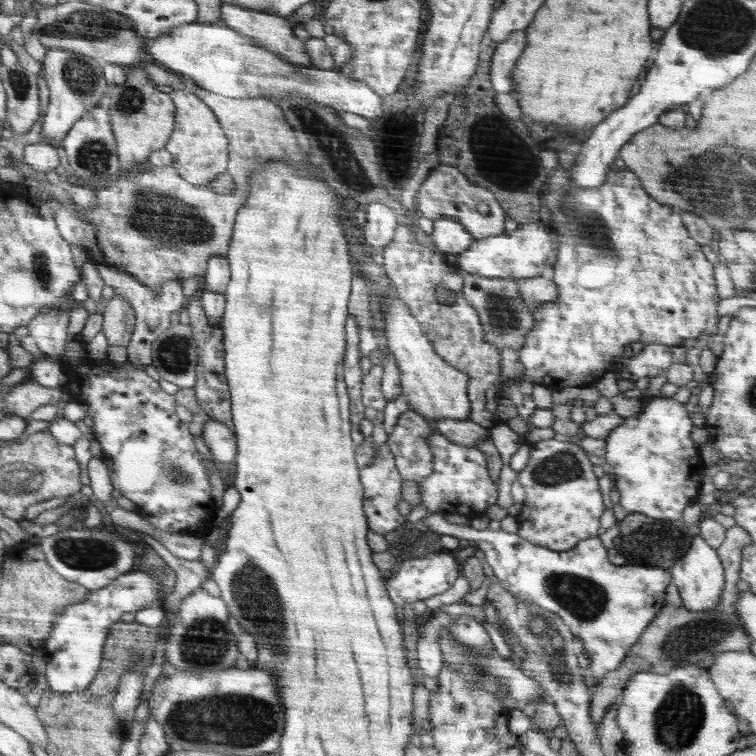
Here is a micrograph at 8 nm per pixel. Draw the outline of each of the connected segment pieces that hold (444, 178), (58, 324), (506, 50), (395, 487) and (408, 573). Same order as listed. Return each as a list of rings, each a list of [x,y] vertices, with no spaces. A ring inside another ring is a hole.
[[[442,164],[433,168],[420,185],[416,193],[416,210],[420,212],[420,216],[433,221],[440,217],[453,218],[477,239],[502,235],[507,218],[503,208],[488,189],[471,183],[456,167]]]
[[[47,311],[28,326],[30,335],[44,354],[55,359],[61,359],[66,354],[69,344],[67,333],[72,323],[71,311]]]
[[[517,30],[510,33],[510,36],[503,42],[497,44],[490,63],[490,82],[496,93],[508,93],[512,96],[512,73],[520,54],[526,46],[526,30]]]
[[[383,443],[376,446],[376,451],[372,461],[366,467],[360,469],[360,478],[364,485],[364,510],[367,510],[368,526],[376,532],[376,534],[386,534],[394,528],[398,528],[404,517],[398,510],[398,502],[402,500],[402,484],[405,481],[398,472],[395,464],[395,458],[389,446]]]
[[[438,551],[422,558],[402,561],[399,563],[398,571],[388,578],[388,594],[391,594],[392,602],[402,606],[402,608],[406,604],[413,604],[416,600],[424,601],[426,598],[436,596],[436,594],[442,594],[461,575],[460,565],[452,554],[446,554],[445,551]]]

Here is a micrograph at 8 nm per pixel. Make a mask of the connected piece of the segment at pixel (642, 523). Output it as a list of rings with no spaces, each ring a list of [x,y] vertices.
[[[626,513],[618,522],[618,530],[613,540],[613,548],[618,554],[642,566],[660,566],[668,570],[688,553],[693,538],[681,521],[655,519],[640,513]]]

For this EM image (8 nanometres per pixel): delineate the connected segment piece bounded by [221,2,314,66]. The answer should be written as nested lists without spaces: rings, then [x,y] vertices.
[[[223,2],[223,17],[221,22],[226,26],[232,27],[239,31],[240,34],[246,34],[258,43],[260,47],[266,50],[275,51],[276,54],[288,58],[288,62],[295,63],[296,66],[314,66],[311,55],[307,53],[307,45],[304,40],[298,39],[294,35],[291,23],[284,17],[279,17],[270,13],[260,12],[257,10],[247,9],[232,3]]]

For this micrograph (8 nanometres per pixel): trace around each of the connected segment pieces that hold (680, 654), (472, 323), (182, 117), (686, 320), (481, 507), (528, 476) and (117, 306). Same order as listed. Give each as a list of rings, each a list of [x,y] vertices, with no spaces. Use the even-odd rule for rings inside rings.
[[[737,524],[730,529],[726,529],[724,542],[715,548],[722,560],[724,570],[726,571],[726,588],[723,590],[722,600],[718,603],[715,610],[708,612],[691,612],[684,607],[674,604],[666,604],[660,610],[658,616],[654,617],[649,628],[643,633],[643,636],[632,645],[628,658],[624,659],[622,665],[618,669],[612,670],[604,679],[599,681],[593,688],[592,699],[590,699],[590,718],[594,722],[597,730],[600,730],[600,722],[604,722],[604,718],[608,718],[608,710],[612,710],[612,706],[621,702],[624,689],[627,688],[628,682],[636,673],[655,671],[662,674],[674,668],[675,665],[683,664],[710,667],[713,663],[710,660],[696,660],[692,656],[696,656],[698,652],[734,652],[748,651],[751,648],[751,636],[743,626],[743,620],[740,619],[739,611],[736,610],[736,604],[740,600],[741,594],[736,587],[739,580],[740,562],[742,550],[746,544],[751,543],[750,533],[746,529],[739,527]],[[712,646],[720,648],[710,650]]]
[[[398,223],[394,240],[388,243],[381,254],[385,274],[391,286],[398,292],[397,298],[419,320],[423,334],[434,346],[434,350],[453,367],[471,376],[469,386],[471,417],[469,420],[490,429],[496,422],[494,414],[486,410],[486,390],[500,378],[500,354],[496,347],[486,342],[483,323],[478,312],[463,296],[464,278],[452,270],[442,259],[440,252],[415,240],[410,226]],[[437,289],[444,289],[453,297],[449,306],[439,304]]]
[[[176,89],[172,93],[175,98],[177,113],[176,130],[171,141],[166,145],[174,158],[174,166],[178,172],[192,184],[208,185],[219,174],[226,172],[228,154],[230,154],[230,139],[226,135],[215,111],[211,109],[197,94]]]
[[[562,166],[554,168],[547,178],[548,184],[543,185],[539,195],[542,198],[542,204],[546,204],[551,210],[552,224],[559,231],[560,242],[562,243],[559,247],[559,258],[555,265],[552,266],[554,269],[553,282],[557,289],[557,300],[548,302],[533,312],[535,327],[527,335],[524,346],[517,350],[519,364],[524,366],[524,373],[514,380],[505,379],[504,382],[501,382],[504,386],[510,381],[519,382],[521,380],[530,380],[534,384],[542,384],[542,386],[552,390],[566,388],[566,386],[592,385],[610,371],[614,358],[623,356],[628,344],[635,342],[644,345],[658,343],[673,347],[676,344],[682,345],[684,340],[698,339],[706,331],[710,333],[711,340],[716,339],[714,326],[712,326],[718,320],[716,318],[718,296],[716,296],[716,290],[714,290],[714,270],[712,270],[712,264],[706,262],[706,258],[704,258],[704,254],[700,250],[700,244],[690,238],[680,214],[676,214],[668,204],[660,203],[658,199],[654,199],[647,192],[644,192],[646,189],[642,185],[642,180],[628,168],[619,169],[617,172],[611,171],[607,174],[607,181],[603,185],[594,186],[591,189],[586,188],[586,190],[578,190],[578,188],[572,186],[570,183],[572,182],[572,172],[572,166],[569,168]]]
[[[437,431],[430,434],[428,447],[432,449],[432,472],[422,478],[420,485],[420,503],[407,515],[408,521],[417,523],[426,517],[428,513],[462,514],[470,519],[472,514],[482,514],[490,504],[496,502],[498,492],[488,478],[486,468],[486,456],[477,448],[464,448],[458,446],[450,439]]]
[[[554,437],[531,444],[528,463],[518,473],[517,480],[524,487],[526,498],[517,515],[516,534],[526,538],[528,542],[554,551],[575,549],[580,541],[598,536],[600,516],[606,510],[606,506],[602,502],[602,494],[598,488],[598,477],[592,472],[592,462],[582,452],[579,444],[556,440]]]
[[[117,290],[109,293],[110,302],[105,308],[103,331],[111,346],[128,348],[137,330],[137,313],[134,306]]]

